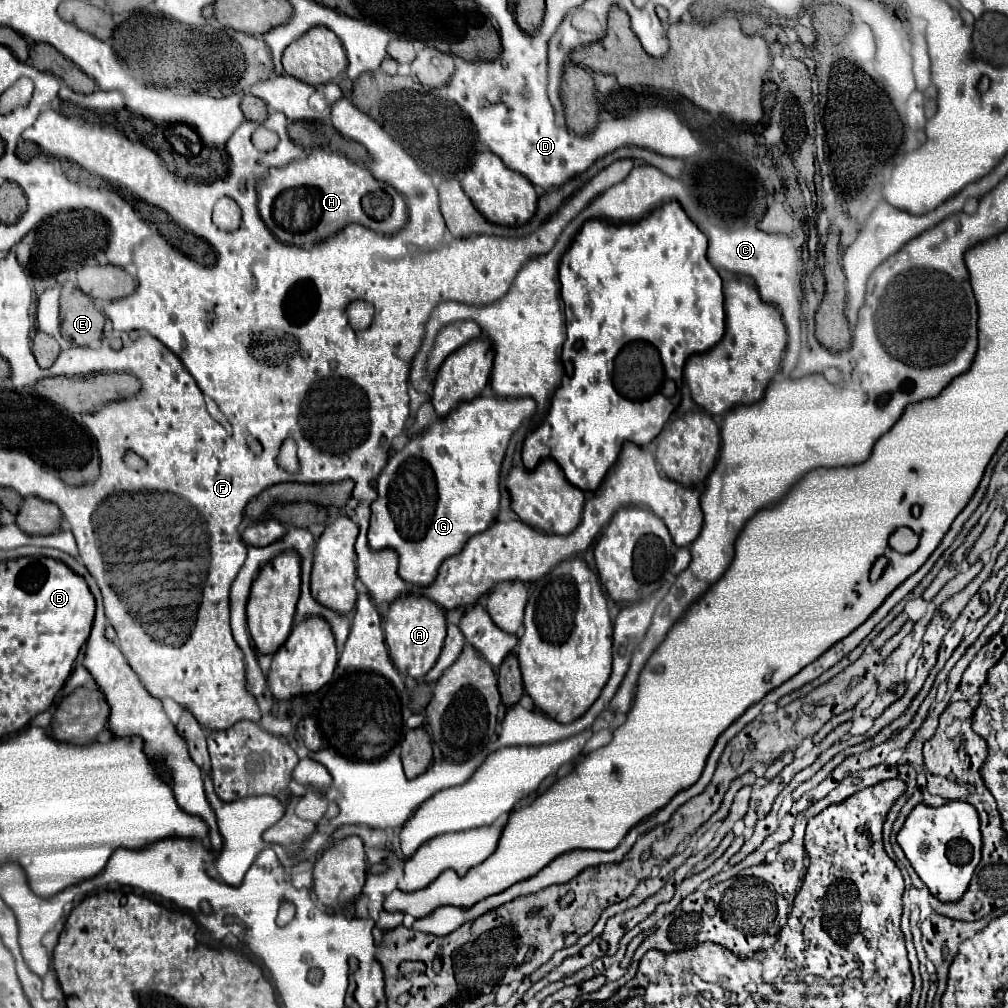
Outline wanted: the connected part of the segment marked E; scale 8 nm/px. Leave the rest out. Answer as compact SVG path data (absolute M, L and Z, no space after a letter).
M75 283L61 287L61 335L79 347L95 347L103 339L105 315Z

